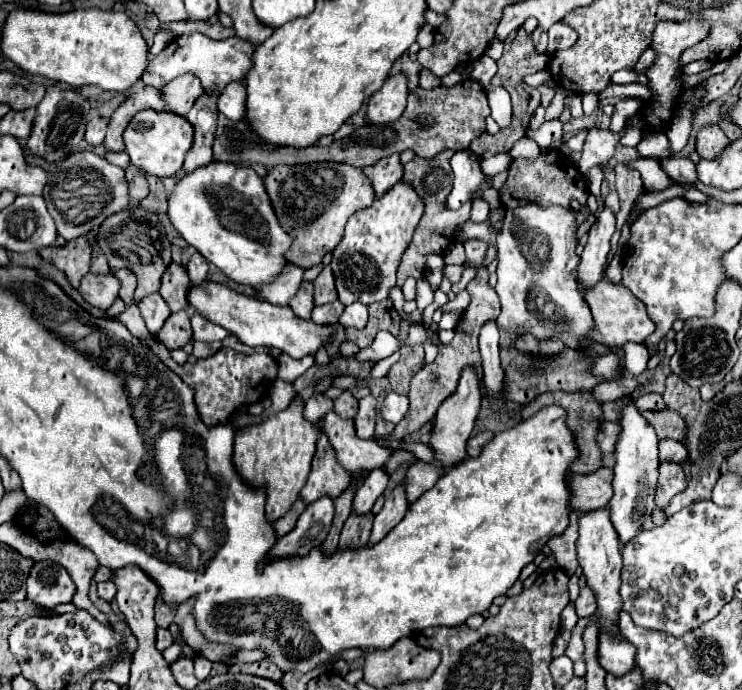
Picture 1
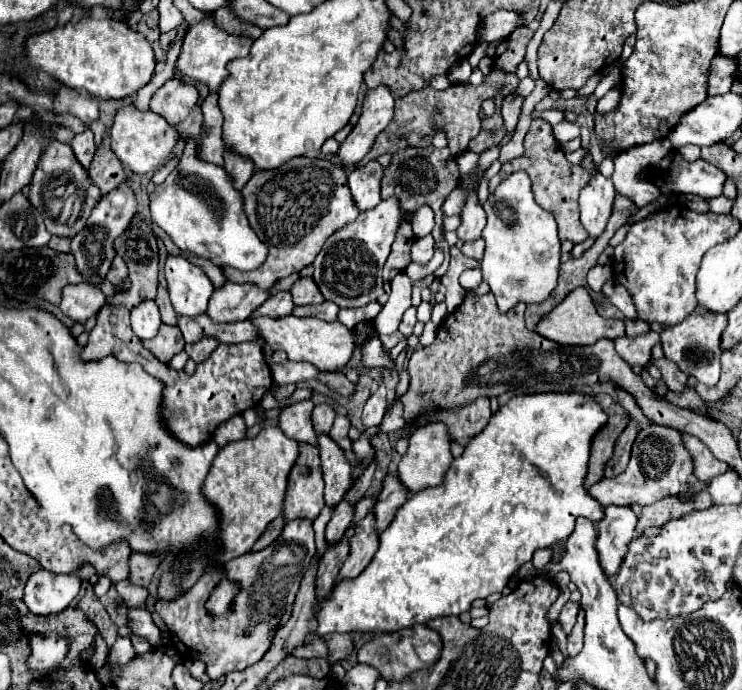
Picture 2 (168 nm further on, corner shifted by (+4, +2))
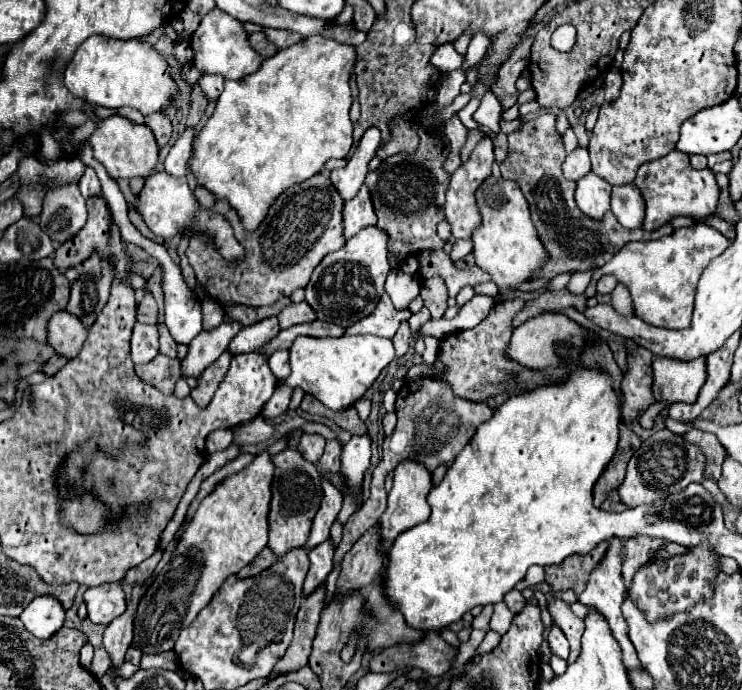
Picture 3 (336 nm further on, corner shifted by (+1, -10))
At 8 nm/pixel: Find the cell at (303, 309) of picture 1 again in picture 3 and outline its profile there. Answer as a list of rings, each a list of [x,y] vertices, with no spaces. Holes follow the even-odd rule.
[[[275,316],[265,318],[261,322],[255,322],[251,326],[245,326],[235,340],[229,344],[231,354],[243,354],[243,352],[259,352],[259,348],[271,340],[279,332],[279,320]]]

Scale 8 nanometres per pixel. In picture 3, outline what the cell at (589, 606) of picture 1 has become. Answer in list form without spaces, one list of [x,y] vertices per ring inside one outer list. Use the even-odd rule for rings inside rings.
[[[553,624],[551,634],[549,634],[549,648],[551,648],[553,654],[557,654],[557,656],[567,660],[567,656],[569,656],[569,640],[563,634],[563,630],[559,626],[555,626],[555,624]]]

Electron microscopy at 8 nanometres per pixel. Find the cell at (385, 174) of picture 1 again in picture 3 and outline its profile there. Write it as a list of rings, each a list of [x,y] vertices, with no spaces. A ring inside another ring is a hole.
[[[363,184],[363,188],[357,192],[357,196],[351,198],[349,202],[345,202],[345,208],[343,208],[343,234],[345,234],[345,238],[351,238],[361,228],[373,226],[373,224],[377,224],[377,216],[375,216],[375,210],[373,210],[369,186]]]

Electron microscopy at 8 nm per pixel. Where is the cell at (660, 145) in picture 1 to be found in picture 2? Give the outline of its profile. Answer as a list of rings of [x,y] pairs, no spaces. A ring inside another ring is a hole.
[[[668,138],[654,140],[650,144],[634,146],[626,152],[620,152],[614,158],[614,174],[612,182],[618,194],[628,196],[638,208],[654,202],[660,196],[660,190],[656,190],[654,184],[648,180],[642,180],[642,172],[646,166],[652,166],[654,162],[660,162],[666,154],[670,154],[672,144]]]

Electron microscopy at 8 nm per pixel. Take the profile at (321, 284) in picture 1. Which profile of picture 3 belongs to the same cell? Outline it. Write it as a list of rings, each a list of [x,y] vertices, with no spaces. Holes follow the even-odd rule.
[[[299,302],[299,304],[289,304],[281,310],[281,314],[277,316],[281,328],[289,328],[293,324],[303,324],[303,322],[313,322],[317,316],[311,310],[311,306],[307,302]]]

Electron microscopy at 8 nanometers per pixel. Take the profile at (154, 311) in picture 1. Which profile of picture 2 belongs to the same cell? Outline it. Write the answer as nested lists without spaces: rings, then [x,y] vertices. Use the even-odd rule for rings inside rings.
[[[146,300],[136,308],[132,308],[132,330],[140,340],[148,340],[156,336],[160,324],[162,322],[160,322],[160,312],[156,308],[156,302]]]

